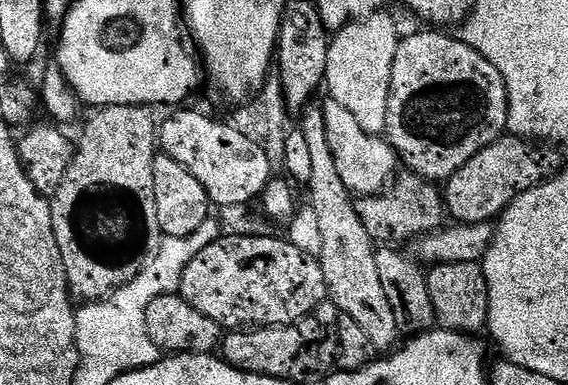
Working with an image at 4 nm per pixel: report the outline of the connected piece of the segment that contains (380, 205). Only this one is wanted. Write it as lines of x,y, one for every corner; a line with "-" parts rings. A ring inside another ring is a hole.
411,172
397,175
390,189
376,196
359,197
355,205
368,236
376,244
400,244
398,242
419,239
429,232
438,231
446,220
445,197
441,189
433,181

